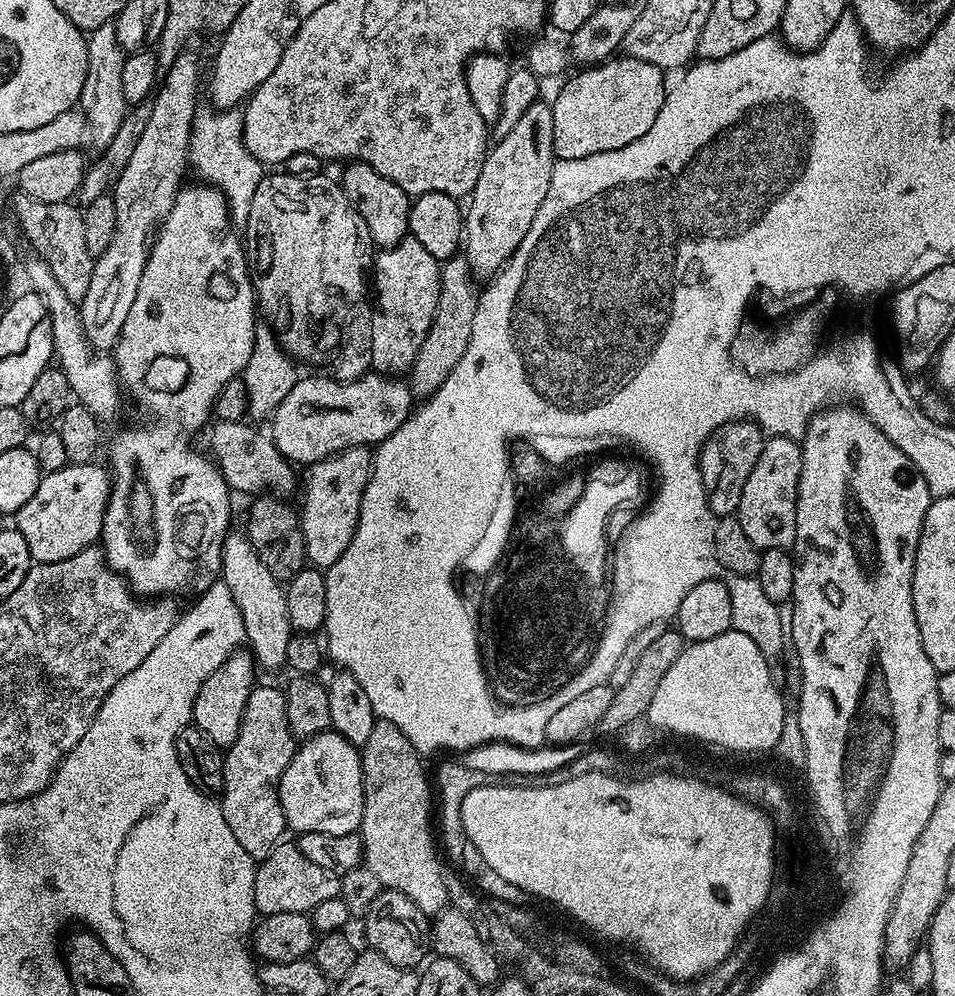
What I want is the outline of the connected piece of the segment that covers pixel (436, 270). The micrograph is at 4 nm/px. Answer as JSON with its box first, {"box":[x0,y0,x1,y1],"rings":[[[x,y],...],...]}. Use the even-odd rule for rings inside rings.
{"box":[371,234,441,377],"rings":[[[411,234],[393,248],[377,251],[374,256],[376,306],[371,313],[372,368],[385,376],[399,377],[412,367],[414,358],[432,325],[440,293],[441,261],[422,246]]]}

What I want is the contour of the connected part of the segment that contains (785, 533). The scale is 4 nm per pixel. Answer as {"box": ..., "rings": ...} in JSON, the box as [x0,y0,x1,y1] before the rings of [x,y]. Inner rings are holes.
{"box":[734,436,802,550],"rings":[[[768,436],[762,446],[762,454],[758,454],[758,462],[754,470],[750,470],[750,478],[746,478],[746,486],[742,486],[742,498],[734,513],[738,522],[742,522],[742,530],[746,538],[754,542],[761,550],[765,548],[791,549],[796,543],[796,503],[798,502],[798,478],[802,474],[802,450],[800,444],[785,436]]]}

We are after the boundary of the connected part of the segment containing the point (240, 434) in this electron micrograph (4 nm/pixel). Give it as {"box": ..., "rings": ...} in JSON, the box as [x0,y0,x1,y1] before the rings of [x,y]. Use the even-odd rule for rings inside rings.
{"box":[207,419,298,498],"rings":[[[217,419],[207,429],[208,448],[211,459],[219,468],[229,489],[251,494],[275,494],[281,498],[291,497],[291,492],[298,488],[298,472],[295,467],[276,448],[271,435],[259,432],[251,423],[224,421]]]}

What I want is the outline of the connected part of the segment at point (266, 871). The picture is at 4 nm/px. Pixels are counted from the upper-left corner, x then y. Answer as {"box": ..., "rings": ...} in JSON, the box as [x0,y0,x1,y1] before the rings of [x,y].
{"box":[254,842,340,917],"rings":[[[281,842],[274,851],[256,865],[254,878],[254,902],[261,917],[283,912],[311,913],[318,902],[340,895],[340,876],[332,868],[310,862],[295,843]]]}

